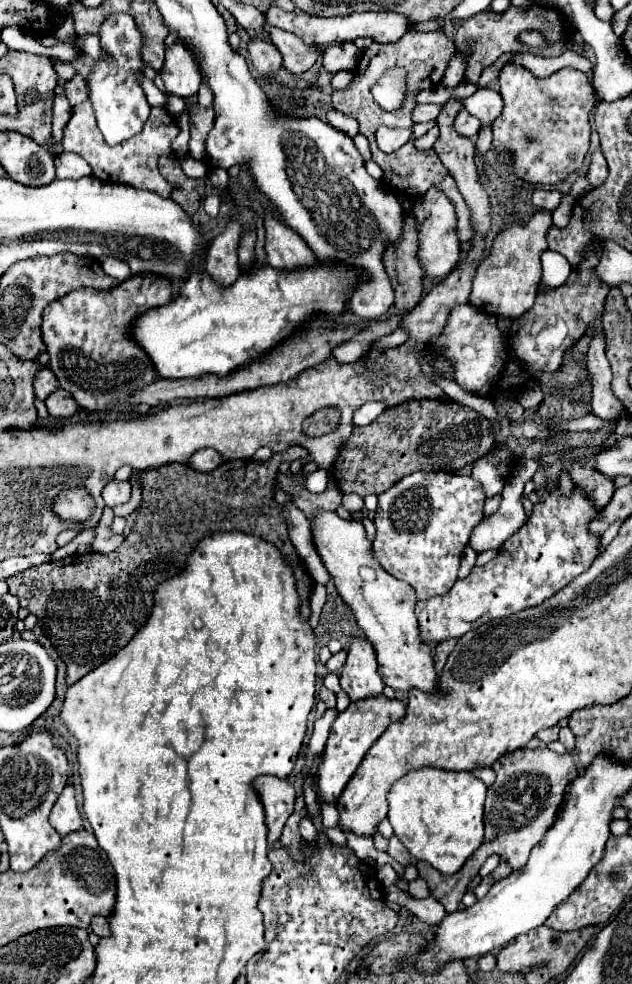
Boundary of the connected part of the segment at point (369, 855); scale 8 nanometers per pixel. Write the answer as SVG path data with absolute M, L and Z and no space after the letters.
M346 835L348 837L348 847L356 853L356 857L360 857L362 861L370 863L370 865L384 865L384 863L390 863L398 873L399 878L402 878L404 872L404 866L396 863L388 853L382 853L374 847L372 843L372 837L360 837L360 835Z

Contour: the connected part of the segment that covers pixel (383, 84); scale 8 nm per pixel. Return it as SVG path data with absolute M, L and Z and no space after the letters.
M388 69L372 87L374 101L384 109L384 111L398 111L404 103L406 97L406 69Z

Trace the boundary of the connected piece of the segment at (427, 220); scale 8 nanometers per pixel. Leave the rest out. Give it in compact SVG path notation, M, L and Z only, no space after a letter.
M430 187L426 195L416 199L410 213L416 215L420 227L420 251L418 259L426 277L446 277L460 259L460 241L456 233L456 211L452 201L440 191L440 187Z

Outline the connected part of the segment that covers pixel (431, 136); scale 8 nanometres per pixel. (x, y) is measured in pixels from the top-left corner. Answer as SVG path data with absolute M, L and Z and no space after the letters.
M436 125L421 138L415 140L414 145L420 151L431 149L434 143L437 141L439 135L439 127Z

